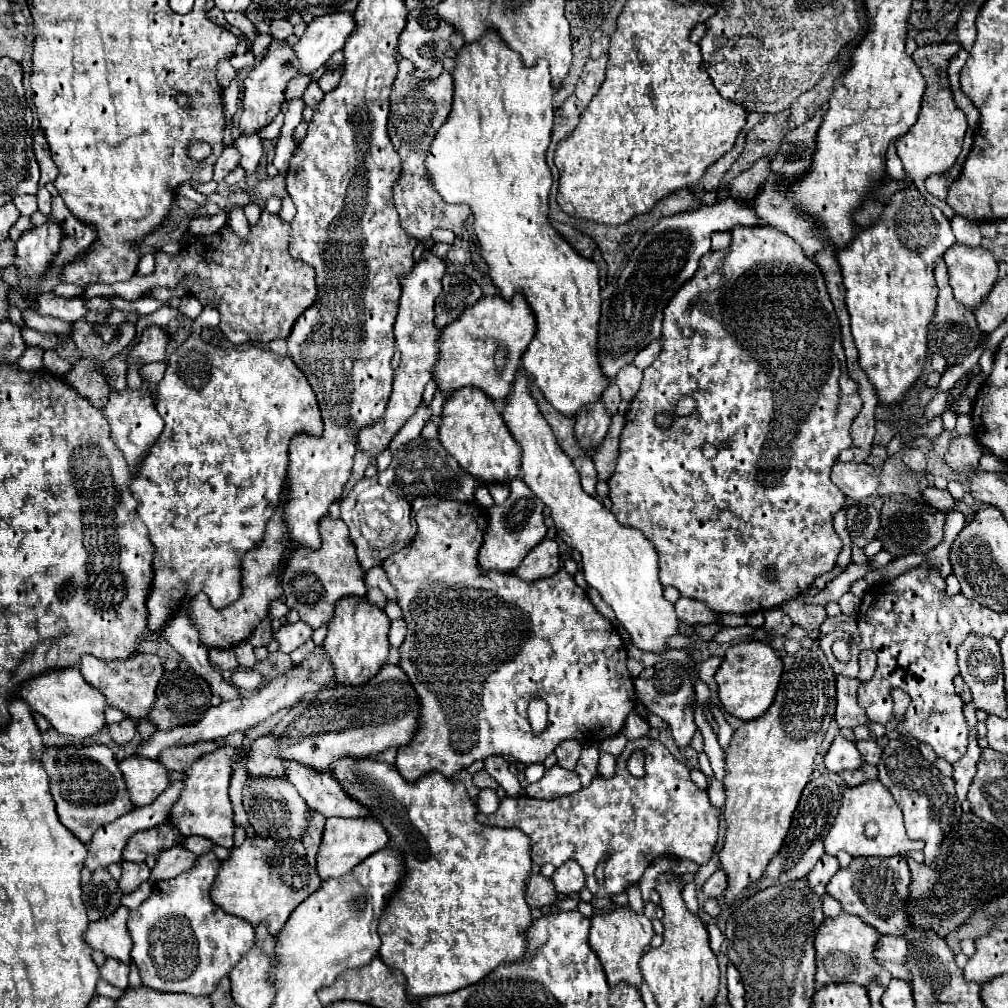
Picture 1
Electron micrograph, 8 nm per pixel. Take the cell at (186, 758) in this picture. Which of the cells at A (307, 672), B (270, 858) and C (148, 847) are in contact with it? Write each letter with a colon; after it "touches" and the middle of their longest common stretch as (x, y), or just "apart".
A: touches (185, 745)
B: apart
C: apart

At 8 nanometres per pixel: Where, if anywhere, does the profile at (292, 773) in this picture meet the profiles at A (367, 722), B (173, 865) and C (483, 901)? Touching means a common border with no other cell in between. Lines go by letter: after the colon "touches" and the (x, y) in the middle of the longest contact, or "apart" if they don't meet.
A: touches (302, 763)
B: apart
C: touches (348, 794)

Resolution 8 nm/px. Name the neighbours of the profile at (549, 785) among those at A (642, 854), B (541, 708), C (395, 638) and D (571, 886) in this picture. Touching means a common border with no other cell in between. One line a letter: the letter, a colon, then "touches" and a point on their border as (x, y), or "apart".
A: touches (550, 799)
B: apart
C: apart
D: apart

